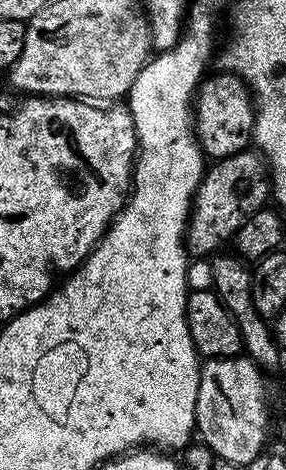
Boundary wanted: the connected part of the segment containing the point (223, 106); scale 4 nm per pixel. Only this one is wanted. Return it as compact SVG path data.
M224 70L218 74L204 78L193 100L195 136L204 156L211 161L248 150L255 134L255 101L250 87L240 75Z

